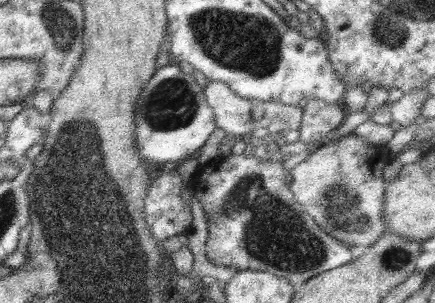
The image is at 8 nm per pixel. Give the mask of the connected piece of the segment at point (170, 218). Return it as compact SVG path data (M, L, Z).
M171 166L167 172L153 177L143 197L143 222L155 240L164 240L176 234L186 234L192 216L182 200L181 190L185 182Z

